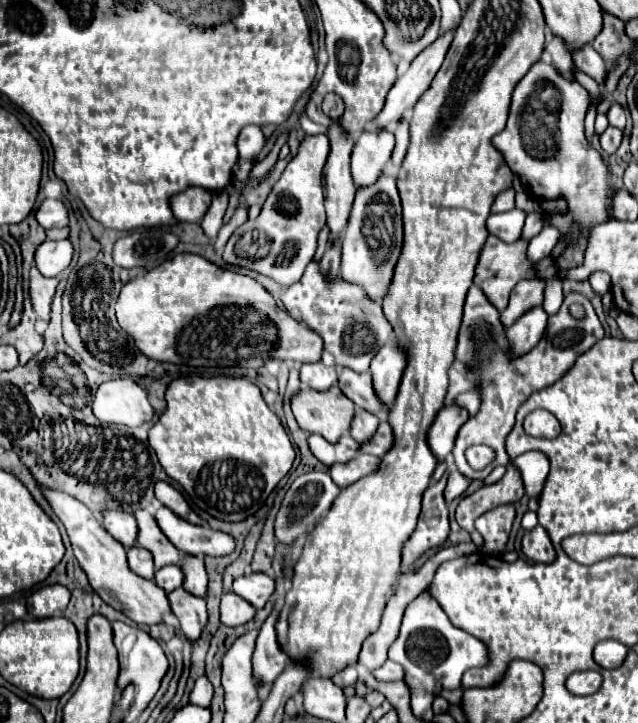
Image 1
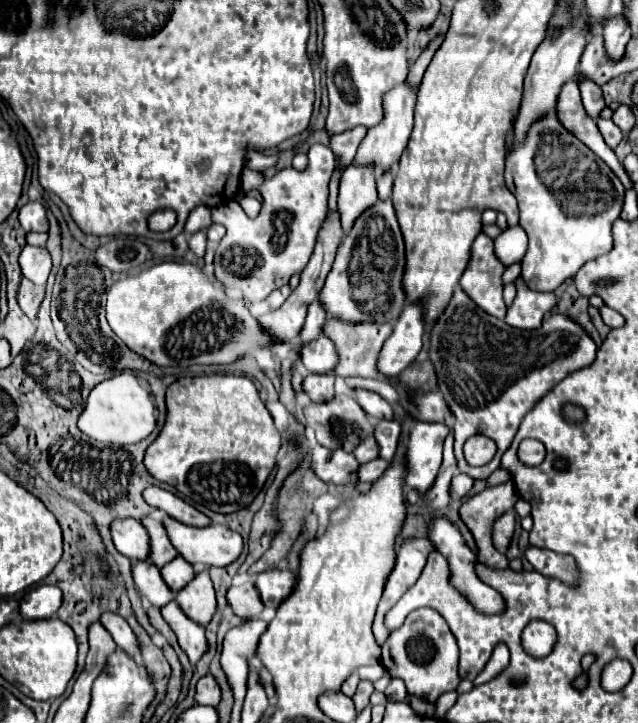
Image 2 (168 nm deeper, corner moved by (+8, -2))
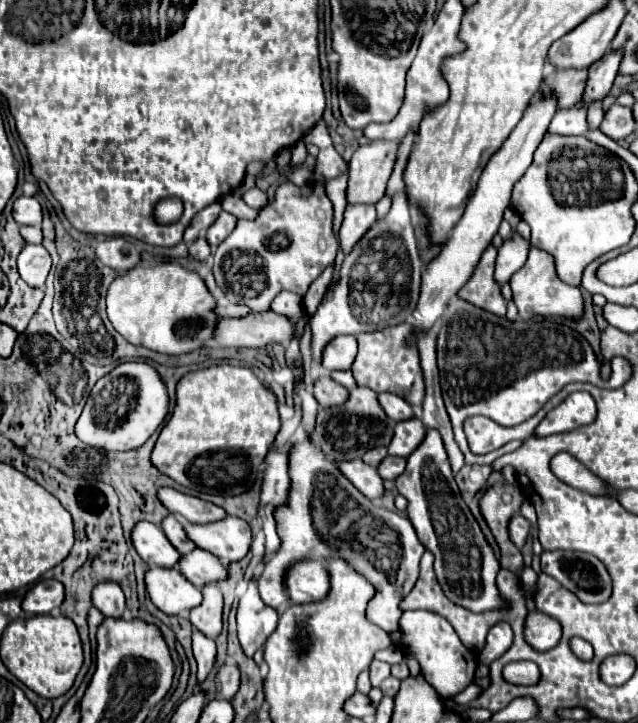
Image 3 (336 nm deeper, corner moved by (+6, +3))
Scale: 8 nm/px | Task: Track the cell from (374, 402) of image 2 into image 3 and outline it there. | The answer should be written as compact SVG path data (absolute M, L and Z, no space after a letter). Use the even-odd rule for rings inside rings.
M380 394L380 404L382 404L384 412L388 414L388 418L392 418L394 422L402 422L402 420L414 418L412 406L404 398L400 398L396 394Z

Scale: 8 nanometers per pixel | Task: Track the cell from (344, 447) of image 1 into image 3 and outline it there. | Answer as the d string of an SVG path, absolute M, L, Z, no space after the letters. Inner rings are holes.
M362 460L338 462L338 466L342 474L346 474L346 478L350 478L350 482L354 482L358 490L362 490L362 494L366 494L366 498L380 500L384 496L384 480L380 478L380 474L376 474L376 468L364 464Z

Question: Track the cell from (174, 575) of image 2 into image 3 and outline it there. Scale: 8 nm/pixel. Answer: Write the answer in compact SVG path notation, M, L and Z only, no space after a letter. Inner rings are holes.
M200 548L182 556L182 562L178 562L176 568L198 588L218 584L220 580L228 578L228 568L222 564L222 560Z

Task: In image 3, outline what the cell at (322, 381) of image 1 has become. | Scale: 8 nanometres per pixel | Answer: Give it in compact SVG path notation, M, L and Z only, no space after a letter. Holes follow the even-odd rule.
M320 376L314 382L314 396L322 408L330 406L340 406L342 402L348 400L348 390L334 382L330 376Z

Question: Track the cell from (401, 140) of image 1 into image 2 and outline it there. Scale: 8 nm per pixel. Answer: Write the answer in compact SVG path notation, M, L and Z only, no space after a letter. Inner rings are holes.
M384 172L382 175L377 177L376 184L380 199L386 199L386 197L390 197L392 194L393 179L394 177L392 177L390 172Z

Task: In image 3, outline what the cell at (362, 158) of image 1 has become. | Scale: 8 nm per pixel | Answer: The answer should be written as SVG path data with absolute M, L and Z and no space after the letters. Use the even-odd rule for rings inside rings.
M348 206L340 228L342 252L350 254L350 250L360 242L360 238L366 234L366 230L370 230L374 222L376 222L374 206Z

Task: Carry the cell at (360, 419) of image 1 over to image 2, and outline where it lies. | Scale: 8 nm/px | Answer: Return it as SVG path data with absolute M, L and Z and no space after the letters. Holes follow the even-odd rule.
M370 435L370 437L364 437L364 439L358 443L358 447L354 449L354 455L356 455L356 459L358 459L360 463L368 463L368 461L376 459L376 457L378 457L378 447L376 447L374 437L372 437L372 435Z

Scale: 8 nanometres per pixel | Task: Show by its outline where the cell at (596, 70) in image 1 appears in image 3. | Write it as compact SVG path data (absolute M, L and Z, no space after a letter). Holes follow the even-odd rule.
M590 106L588 108L588 118L586 118L586 122L588 122L588 128L598 128L600 126L600 122L602 122L602 118L604 118L604 112L602 112L602 106Z

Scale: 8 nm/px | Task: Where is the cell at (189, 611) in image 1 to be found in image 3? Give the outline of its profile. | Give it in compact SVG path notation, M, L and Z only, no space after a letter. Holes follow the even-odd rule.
M194 630L192 648L194 648L194 658L198 662L198 684L200 684L200 682L206 680L206 676L214 668L214 662L216 662L216 642L206 638L204 634L198 634L198 630Z

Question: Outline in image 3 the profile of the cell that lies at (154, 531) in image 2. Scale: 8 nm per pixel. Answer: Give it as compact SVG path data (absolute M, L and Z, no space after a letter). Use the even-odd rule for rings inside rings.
M170 514L170 516L162 522L162 530L164 530L164 534L168 536L168 540L172 542L172 546L174 546L180 554L188 554L188 552L192 552L192 550L196 548L196 544L186 536L182 522L180 522L174 514Z

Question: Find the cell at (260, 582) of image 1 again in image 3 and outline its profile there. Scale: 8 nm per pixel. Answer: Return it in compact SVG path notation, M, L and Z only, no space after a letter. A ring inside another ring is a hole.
M306 560L294 564L286 576L286 588L292 604L320 602L330 592L330 574L324 560Z

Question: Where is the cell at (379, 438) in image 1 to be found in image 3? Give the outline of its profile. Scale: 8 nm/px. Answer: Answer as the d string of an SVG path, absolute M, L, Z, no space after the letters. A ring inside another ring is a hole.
M418 418L398 422L394 428L394 438L388 446L388 454L406 458L420 446L424 436L426 436L426 428Z

